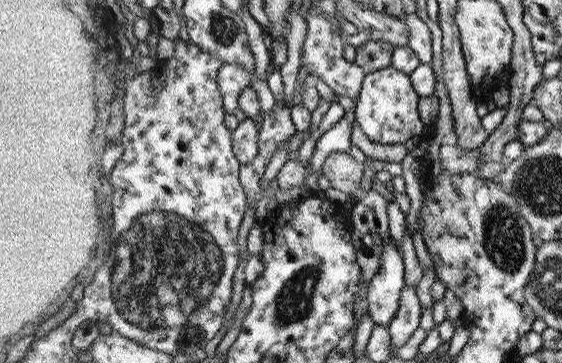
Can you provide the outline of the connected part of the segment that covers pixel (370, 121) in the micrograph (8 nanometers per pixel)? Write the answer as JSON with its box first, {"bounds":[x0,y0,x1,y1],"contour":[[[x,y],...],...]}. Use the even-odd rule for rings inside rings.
{"bounds":[355,65,423,145],"contour":[[[392,65],[364,75],[359,95],[355,103],[355,120],[365,135],[375,143],[393,145],[405,143],[413,135],[423,131],[423,121],[417,113],[418,93],[414,90],[410,74],[395,69]]]}

